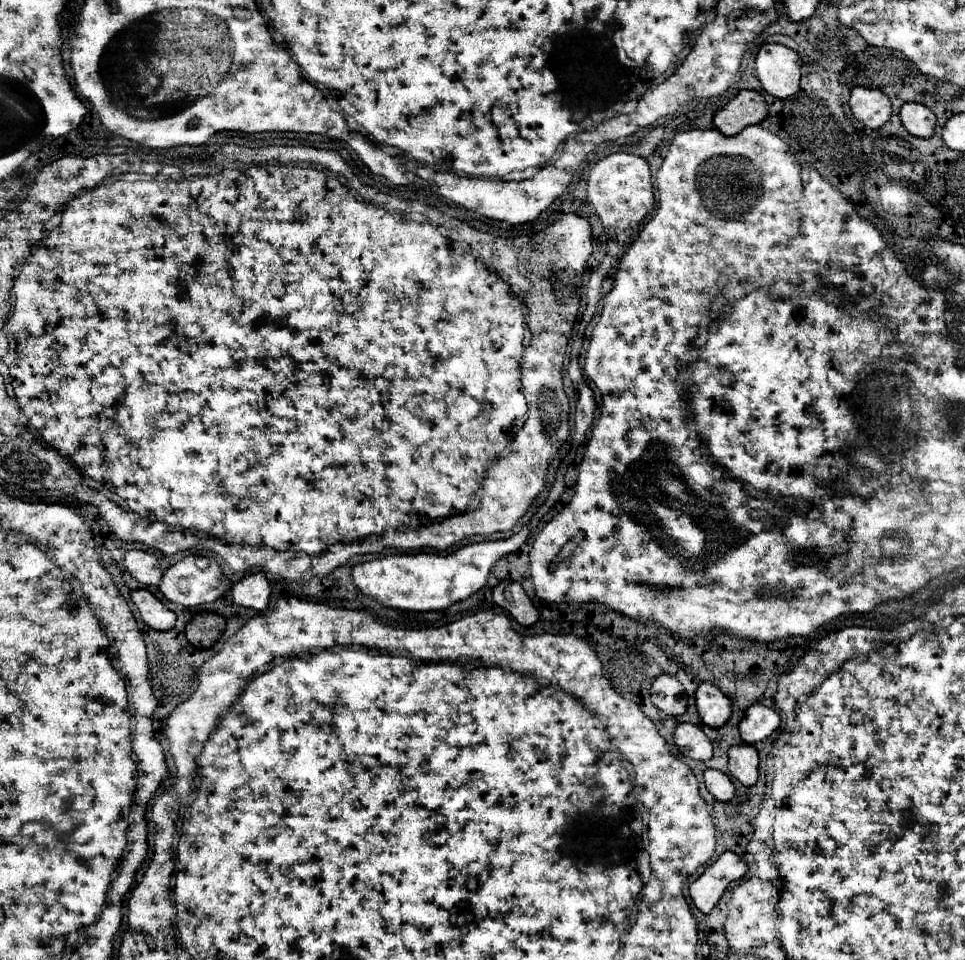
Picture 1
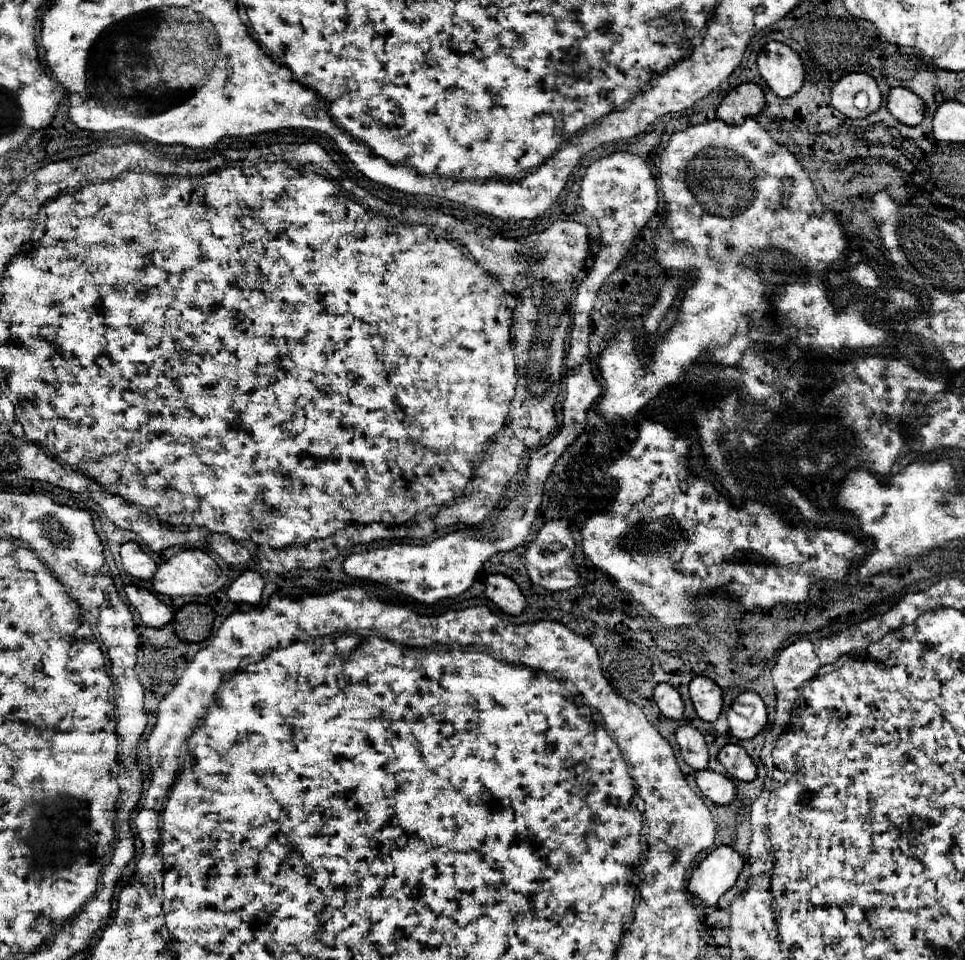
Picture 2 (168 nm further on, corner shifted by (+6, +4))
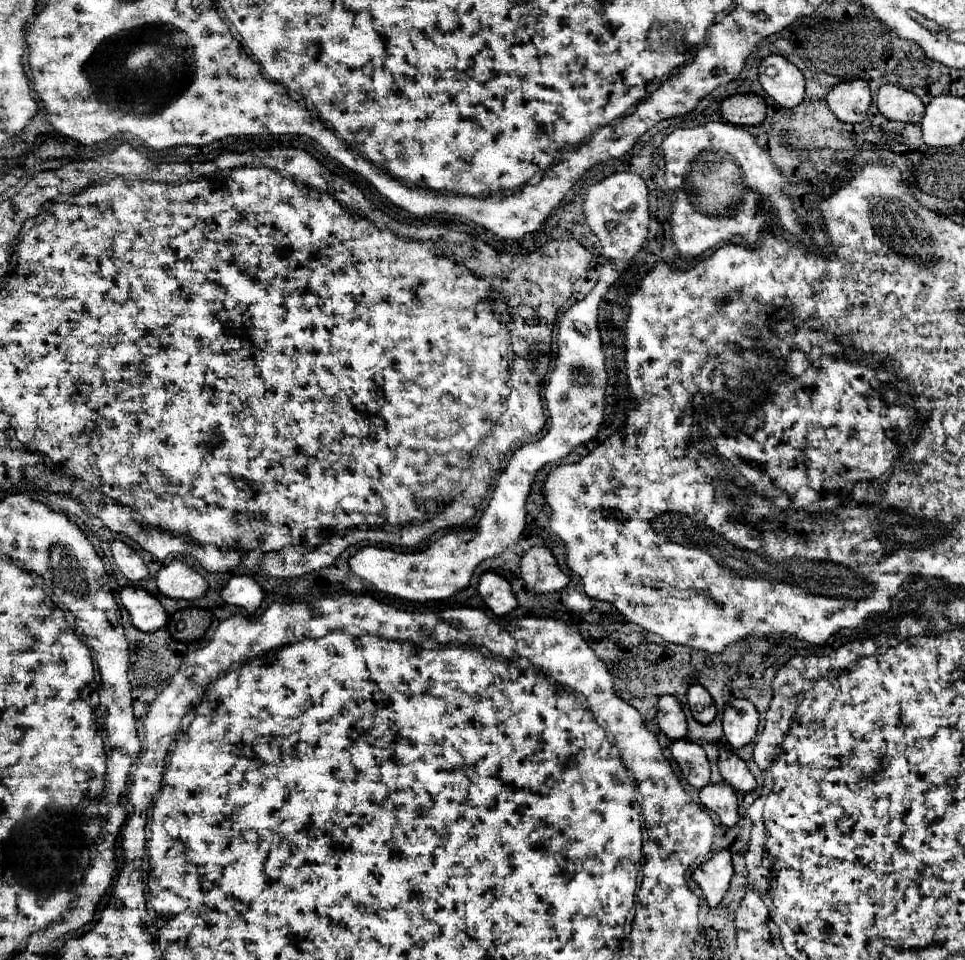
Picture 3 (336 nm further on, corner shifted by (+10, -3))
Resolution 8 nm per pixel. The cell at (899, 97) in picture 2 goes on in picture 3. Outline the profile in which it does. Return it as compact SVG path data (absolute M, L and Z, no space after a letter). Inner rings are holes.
M896 84L880 86L876 94L876 106L888 120L898 120L898 122L916 124L922 120L922 114L924 114L922 100L910 90L904 90Z

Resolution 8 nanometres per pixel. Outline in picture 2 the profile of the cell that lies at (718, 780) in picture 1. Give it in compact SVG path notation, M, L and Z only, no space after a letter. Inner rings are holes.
M710 769L698 771L696 773L696 783L698 783L700 791L708 799L712 799L714 803L718 803L718 805L728 805L734 799L734 795L736 795L732 779L720 775L720 773L714 773Z

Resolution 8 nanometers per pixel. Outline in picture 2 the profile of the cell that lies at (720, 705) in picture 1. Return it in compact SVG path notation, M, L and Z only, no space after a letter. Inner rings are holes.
M694 677L690 681L690 699L704 721L714 721L722 711L722 689L712 679Z

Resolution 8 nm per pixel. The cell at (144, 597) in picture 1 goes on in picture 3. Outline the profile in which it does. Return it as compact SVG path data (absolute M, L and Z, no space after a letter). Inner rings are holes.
M136 586L122 588L120 602L128 610L132 624L138 630L154 632L154 630L160 630L168 620L168 614L162 608L162 604L156 600L156 596L148 594L142 588L136 588Z

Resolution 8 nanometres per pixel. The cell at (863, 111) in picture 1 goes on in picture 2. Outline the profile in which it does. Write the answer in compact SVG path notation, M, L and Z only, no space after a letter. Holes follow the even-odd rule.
M848 73L832 89L832 105L850 119L862 119L862 117L872 115L874 111L878 111L880 103L882 103L880 89L874 77L866 73ZM860 91L864 91L870 97L870 103L866 109L856 109L854 105L854 97Z

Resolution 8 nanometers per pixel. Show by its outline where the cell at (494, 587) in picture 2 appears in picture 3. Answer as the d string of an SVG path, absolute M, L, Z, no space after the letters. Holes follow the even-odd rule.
M484 572L478 582L478 592L496 616L506 616L516 608L516 596L512 592L512 586L498 572Z

